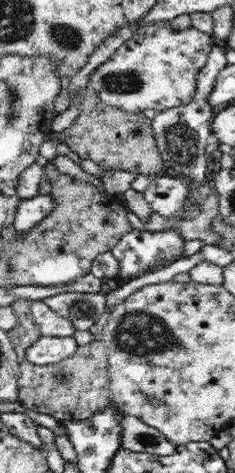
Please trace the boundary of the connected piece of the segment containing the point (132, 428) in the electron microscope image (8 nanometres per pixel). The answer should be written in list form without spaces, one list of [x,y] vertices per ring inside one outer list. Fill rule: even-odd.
[[[125,416],[120,421],[120,445],[123,449],[137,453],[171,455],[177,445],[171,443],[161,432],[139,418]]]

